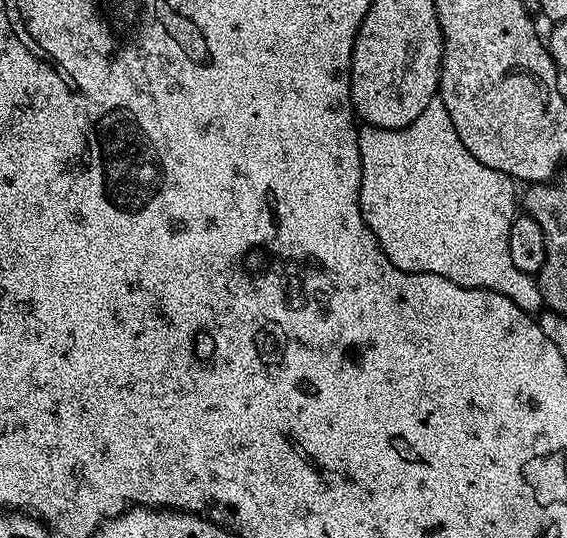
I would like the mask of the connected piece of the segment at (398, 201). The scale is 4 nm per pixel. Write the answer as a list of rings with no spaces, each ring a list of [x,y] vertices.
[[[434,100],[417,115],[413,123],[409,123],[404,129],[378,129],[376,125],[364,124],[359,131],[359,154],[361,155],[361,187],[359,188],[359,206],[361,215],[373,231],[381,251],[397,266],[406,273],[428,273],[429,275],[441,275],[453,283],[457,283],[466,289],[488,289],[494,293],[505,295],[517,303],[526,313],[538,314],[544,308],[543,296],[539,290],[539,282],[534,276],[517,271],[513,259],[509,256],[509,227],[514,223],[517,216],[517,193],[515,188],[517,182],[514,177],[505,175],[501,171],[493,171],[493,167],[485,167],[473,155],[469,155],[465,143],[461,143],[461,135],[457,135],[457,127],[453,127],[453,119],[449,119],[449,111],[445,111],[445,103],[441,100]]]

